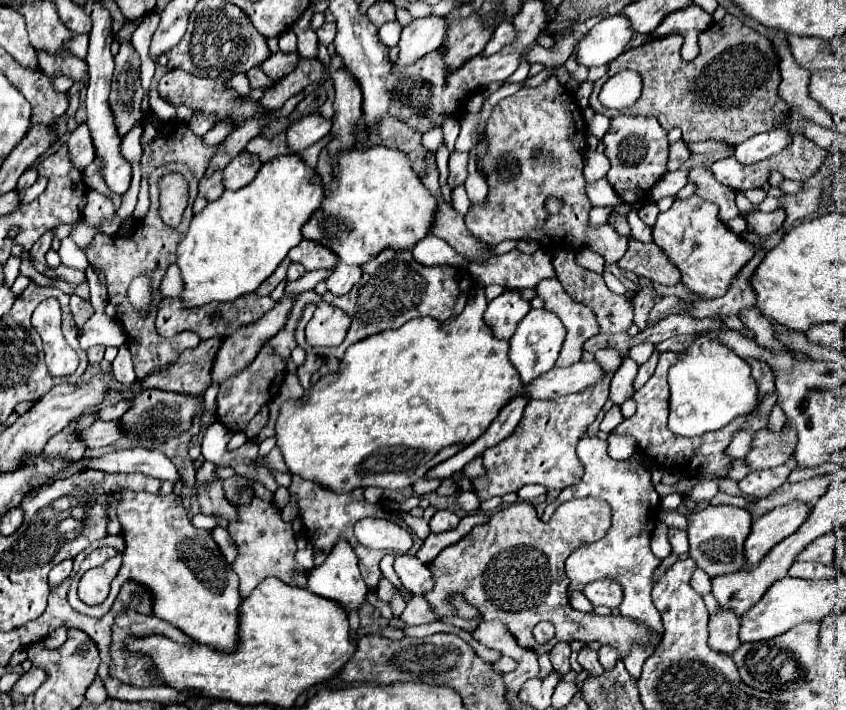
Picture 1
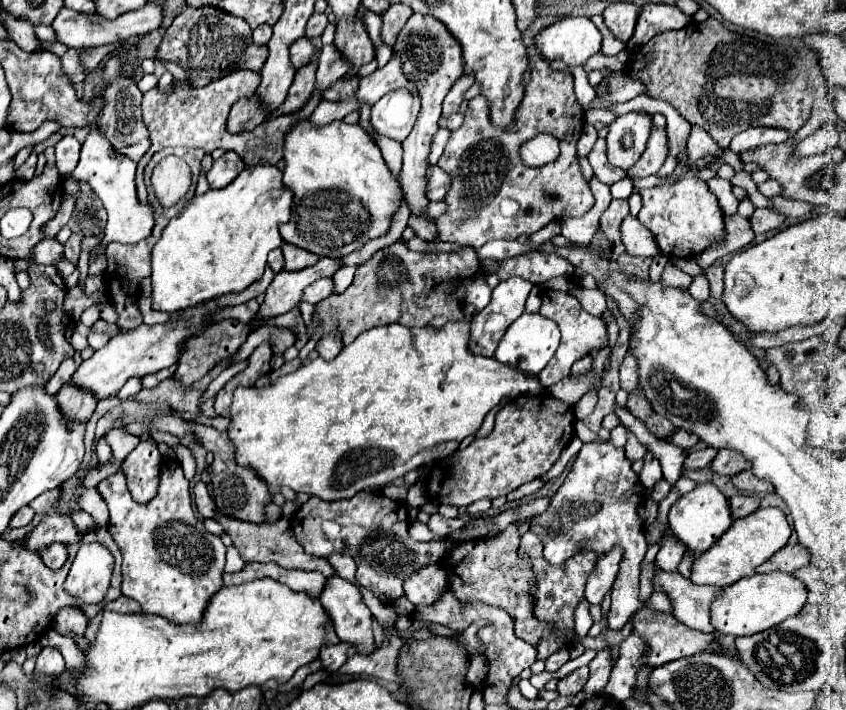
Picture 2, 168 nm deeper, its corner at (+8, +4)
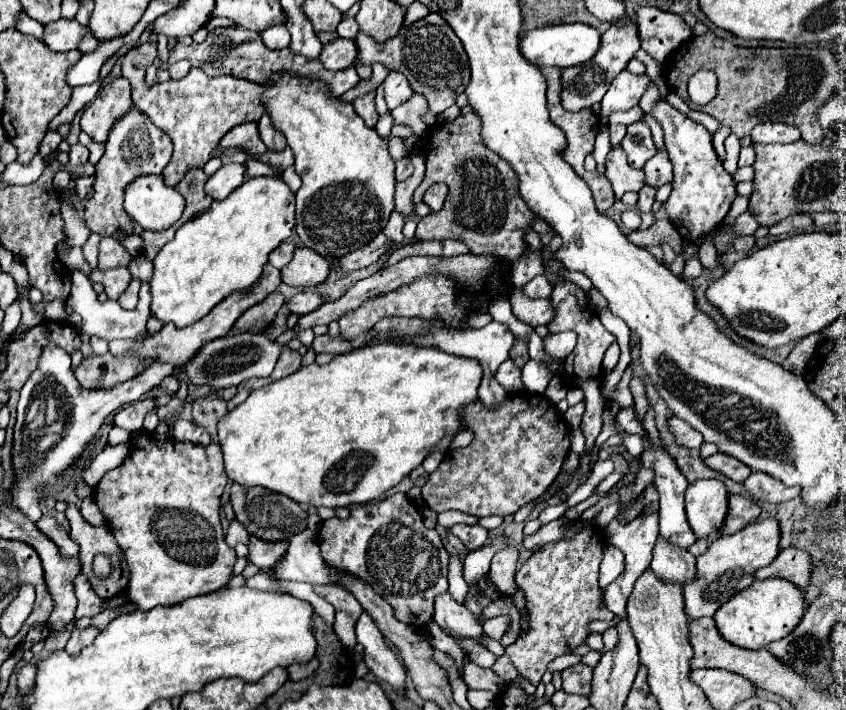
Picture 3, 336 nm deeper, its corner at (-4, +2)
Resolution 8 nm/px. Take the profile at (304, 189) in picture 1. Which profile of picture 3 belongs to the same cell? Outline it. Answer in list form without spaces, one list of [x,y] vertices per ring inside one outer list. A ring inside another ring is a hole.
[[[231,162],[221,166],[205,184],[205,192],[215,198],[213,204],[185,222],[175,238],[155,256],[151,314],[161,322],[173,322],[177,328],[185,328],[201,320],[233,292],[247,292],[263,276],[269,254],[291,236],[295,224],[295,194],[285,180],[281,176],[245,180],[245,172],[245,164]]]

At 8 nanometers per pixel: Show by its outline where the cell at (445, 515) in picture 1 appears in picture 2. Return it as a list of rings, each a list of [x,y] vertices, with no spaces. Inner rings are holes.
[[[433,514],[433,516],[429,518],[427,526],[429,526],[435,534],[451,534],[451,532],[455,532],[455,530],[463,528],[463,526],[465,526],[465,522],[463,522],[461,518],[451,520],[451,518],[443,518],[441,514]]]

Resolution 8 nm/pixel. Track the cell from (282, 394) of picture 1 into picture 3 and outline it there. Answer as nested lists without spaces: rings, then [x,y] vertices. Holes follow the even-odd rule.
[[[237,482],[231,486],[231,504],[237,520],[245,526],[249,534],[255,534],[257,538],[263,540],[289,540],[293,534],[301,532],[307,528],[307,512],[303,506],[293,502],[291,498],[265,490],[261,486],[245,488]]]

